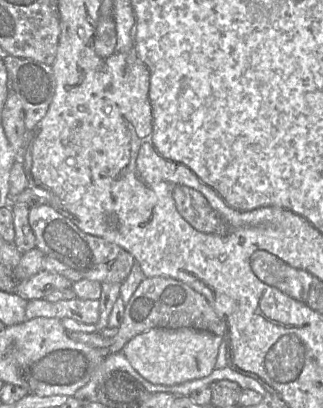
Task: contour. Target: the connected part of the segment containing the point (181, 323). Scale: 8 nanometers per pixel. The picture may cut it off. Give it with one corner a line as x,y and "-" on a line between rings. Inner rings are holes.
170,277
144,278
125,304
124,318
116,336
105,338
101,333
84,332
68,332
68,335
72,340
97,348
102,355
107,356
122,352
127,342
152,328
190,328
211,332
225,338
227,335
226,323
217,315
206,297
186,283

